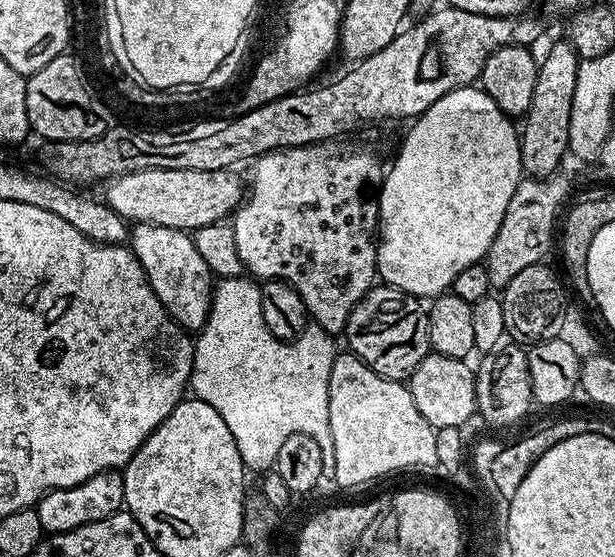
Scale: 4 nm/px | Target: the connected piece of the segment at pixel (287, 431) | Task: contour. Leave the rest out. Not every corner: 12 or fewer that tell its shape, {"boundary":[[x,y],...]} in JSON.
{"boundary":[[260,283],[215,284],[191,394],[214,405],[249,472],[295,435],[334,457],[337,340],[292,343]]}

